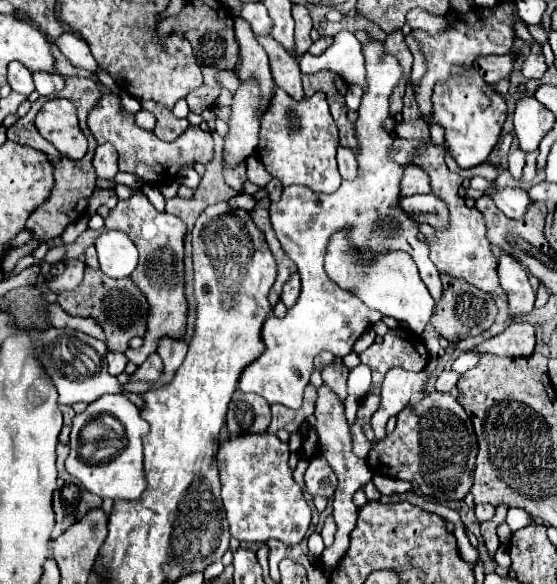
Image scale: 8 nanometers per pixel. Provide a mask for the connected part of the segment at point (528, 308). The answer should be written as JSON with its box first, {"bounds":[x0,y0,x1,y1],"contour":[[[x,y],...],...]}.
{"bounds":[499,255,535,315],"contour":[[[499,255],[499,281],[509,297],[509,311],[513,315],[525,315],[533,311],[535,289],[529,281],[525,267],[513,259],[513,255]]]}

